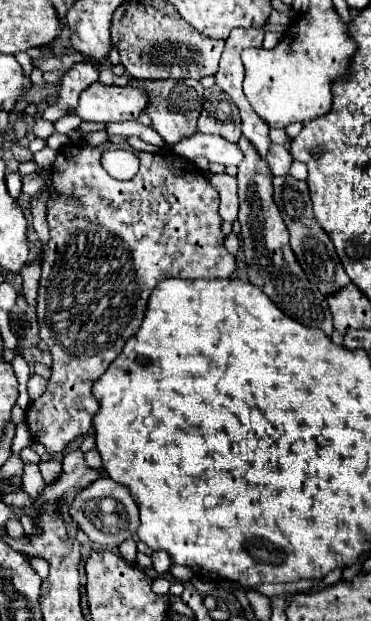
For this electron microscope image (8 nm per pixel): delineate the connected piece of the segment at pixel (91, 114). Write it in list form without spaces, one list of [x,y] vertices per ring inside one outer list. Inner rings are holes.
[[[93,82],[79,98],[79,114],[91,122],[125,122],[137,120],[149,104],[149,92],[143,86],[107,86]]]

